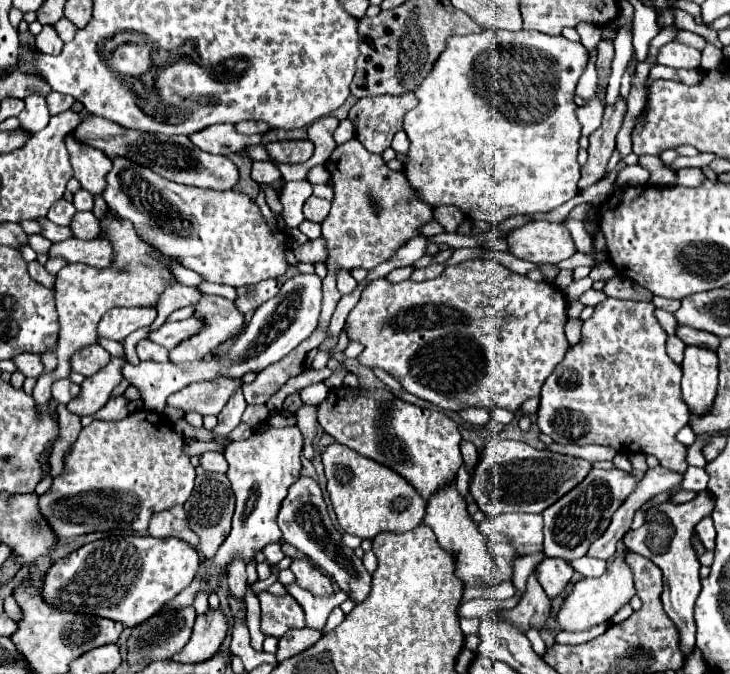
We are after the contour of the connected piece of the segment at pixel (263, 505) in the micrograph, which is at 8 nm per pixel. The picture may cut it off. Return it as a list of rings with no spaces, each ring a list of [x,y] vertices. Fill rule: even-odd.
[[[269,425],[267,431],[255,431],[245,441],[235,441],[225,451],[225,459],[229,463],[227,477],[233,485],[235,493],[235,515],[233,515],[233,529],[225,539],[223,547],[219,547],[217,555],[207,559],[209,567],[209,587],[207,593],[213,593],[219,585],[219,575],[225,573],[225,565],[239,553],[247,563],[253,559],[255,551],[263,549],[267,543],[279,541],[281,531],[277,527],[277,511],[281,501],[287,497],[287,489],[299,479],[301,475],[301,451],[303,451],[303,435],[297,425],[287,427],[273,427]]]

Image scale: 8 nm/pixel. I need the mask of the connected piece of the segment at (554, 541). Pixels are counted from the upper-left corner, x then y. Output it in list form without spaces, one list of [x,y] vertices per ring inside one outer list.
[[[591,469],[589,475],[577,487],[573,487],[567,495],[563,495],[563,499],[559,499],[551,507],[547,507],[547,511],[543,511],[543,553],[547,557],[561,557],[567,561],[583,557],[589,545],[603,535],[607,523],[611,523],[613,513],[637,489],[637,485],[639,479],[633,473],[621,469]]]

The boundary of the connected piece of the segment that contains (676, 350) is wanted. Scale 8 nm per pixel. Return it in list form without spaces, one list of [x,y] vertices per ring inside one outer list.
[[[667,337],[667,355],[675,363],[683,361],[683,351],[685,351],[685,343],[679,337]]]

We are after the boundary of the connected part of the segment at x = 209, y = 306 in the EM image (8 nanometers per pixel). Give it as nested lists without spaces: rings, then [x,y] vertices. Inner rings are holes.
[[[203,295],[195,305],[195,317],[205,319],[205,327],[199,335],[183,341],[169,353],[173,363],[203,359],[219,343],[223,343],[223,339],[235,335],[243,325],[243,315],[235,309],[233,301],[217,295]]]

